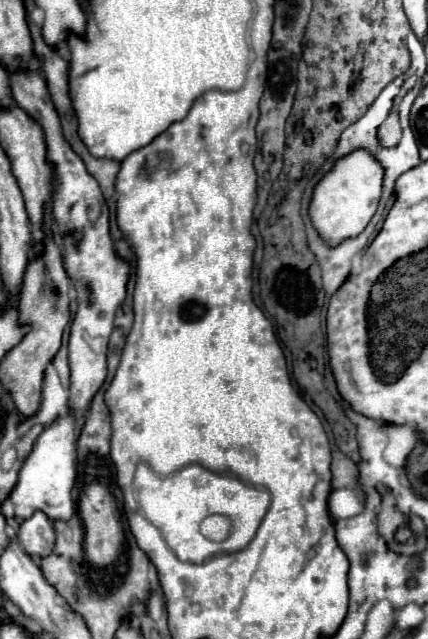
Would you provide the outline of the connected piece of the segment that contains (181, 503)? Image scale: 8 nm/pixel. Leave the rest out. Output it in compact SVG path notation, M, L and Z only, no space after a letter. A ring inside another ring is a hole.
M140 463L138 471L134 471L132 485L136 501L140 503L144 515L160 527L160 533L164 535L168 547L178 555L178 559L190 563L204 563L214 555L242 551L242 547L246 547L250 539L256 535L256 529L262 523L270 505L270 493L266 489L248 485L232 475L208 471L200 465L188 465L174 475L162 477L156 475L148 467L148 463ZM214 513L228 515L232 519L232 535L222 543L212 543L204 539L204 535L198 529L198 521L204 521L208 515Z

